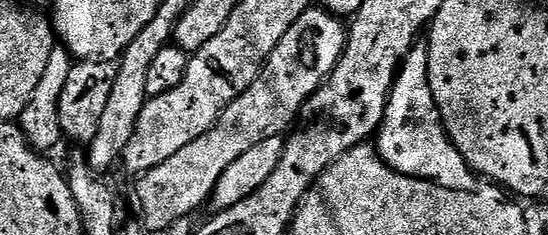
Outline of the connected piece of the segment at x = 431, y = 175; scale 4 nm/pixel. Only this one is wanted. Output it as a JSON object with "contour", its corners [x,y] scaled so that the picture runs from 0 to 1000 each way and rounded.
{"contour":[[[781,179],[755,183],[734,251],[724,328],[717,340],[717,374],[710,387],[703,494],[684,562],[686,591],[690,664],[730,745],[796,770],[801,791],[832,813],[859,813],[872,791],[872,749],[838,651],[834,621],[819,604],[819,570],[805,519],[805,468],[797,460],[783,357]]]}

